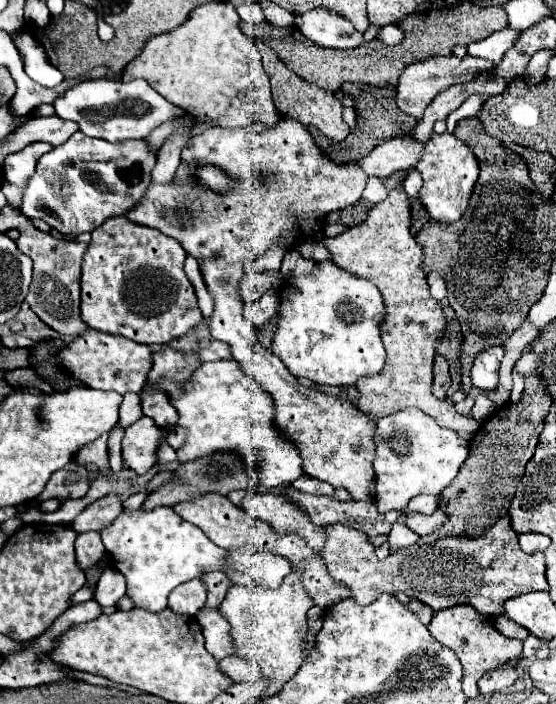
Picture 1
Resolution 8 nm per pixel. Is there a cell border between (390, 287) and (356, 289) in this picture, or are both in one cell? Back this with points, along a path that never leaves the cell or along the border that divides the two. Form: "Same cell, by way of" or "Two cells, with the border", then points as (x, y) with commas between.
Two cells, with the border (340, 267), (350, 272), (352, 276), (364, 280), (369, 280), (378, 287), (378, 290), (380, 290), (384, 297), (385, 315)

